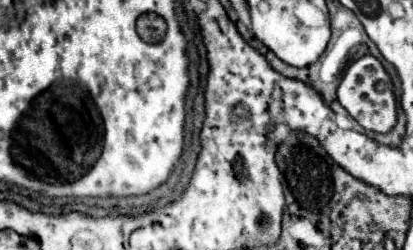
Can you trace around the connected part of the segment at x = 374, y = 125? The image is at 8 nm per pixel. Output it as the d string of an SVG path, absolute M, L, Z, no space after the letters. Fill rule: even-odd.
M366 55L358 61L354 61L336 91L336 97L340 101L340 105L364 127L370 131L378 131L378 133L388 133L394 123L396 123L396 101L394 101L394 93L392 93L392 81L388 77L388 73L384 71L384 67L380 65L380 61L372 55Z

